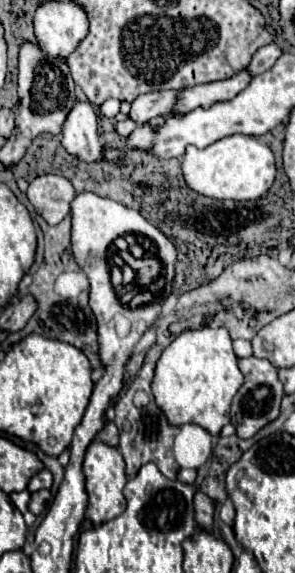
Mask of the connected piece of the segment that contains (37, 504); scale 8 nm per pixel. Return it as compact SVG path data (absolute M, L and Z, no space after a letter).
M37 490L37 492L31 492L31 500L29 500L29 512L33 512L35 516L39 516L43 510L45 510L45 504L47 500L51 498L49 490Z

